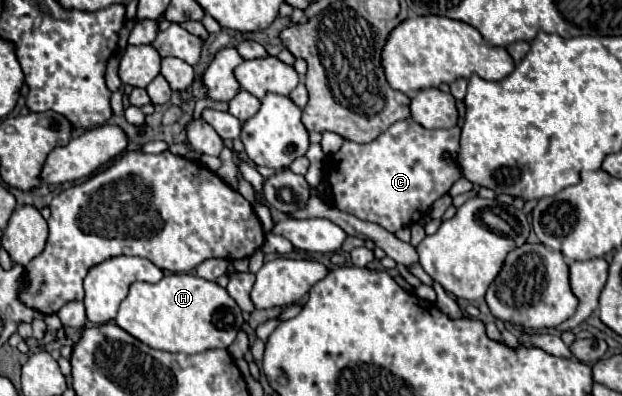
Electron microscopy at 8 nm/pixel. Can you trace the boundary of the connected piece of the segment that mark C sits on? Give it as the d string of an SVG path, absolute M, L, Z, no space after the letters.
M413 118L389 126L377 140L357 144L345 140L341 150L327 160L325 180L331 188L335 208L361 220L375 222L389 232L421 220L431 204L451 190L463 176L455 164L459 154L461 128L427 130Z

